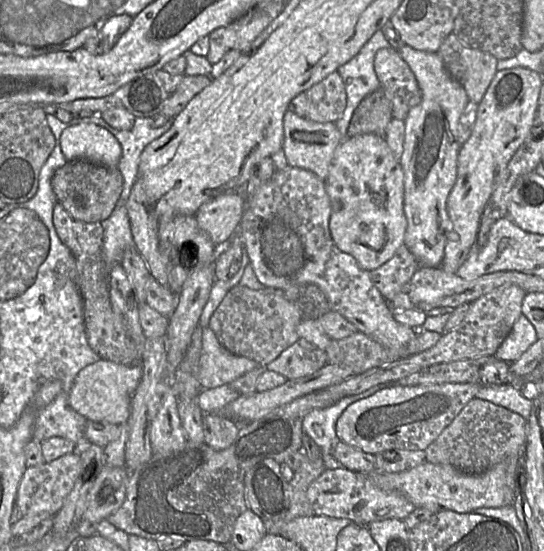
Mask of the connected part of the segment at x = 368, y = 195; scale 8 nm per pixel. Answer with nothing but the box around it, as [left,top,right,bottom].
[325,134,407,271]

